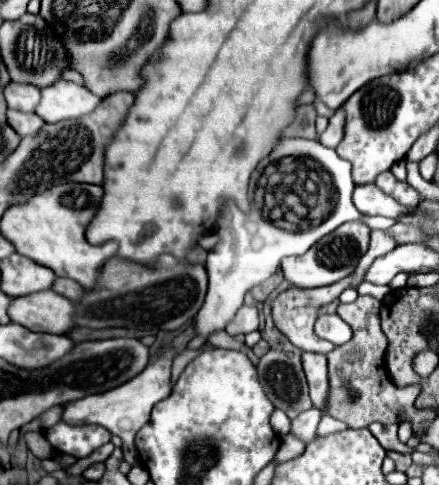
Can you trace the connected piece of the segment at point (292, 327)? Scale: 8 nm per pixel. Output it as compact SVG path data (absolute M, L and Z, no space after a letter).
M352 278L340 280L336 284L330 286L322 286L322 288L314 288L314 290L286 290L282 292L274 304L272 304L272 316L276 322L276 328L280 328L280 332L284 332L288 336L288 340L298 346L304 352L316 352L316 354L328 354L334 344L330 344L328 340L322 340L316 336L314 332L314 320L316 320L316 310L328 302L332 302L336 296L340 296L348 286L350 286Z

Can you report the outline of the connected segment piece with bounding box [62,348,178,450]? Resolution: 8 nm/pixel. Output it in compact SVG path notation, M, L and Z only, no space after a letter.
M166 348L154 362L150 362L134 380L128 380L126 384L112 388L110 392L100 392L94 396L86 396L78 402L70 402L64 406L62 420L68 424L98 424L110 430L112 434L120 436L124 442L124 448L130 450L134 446L136 432L148 422L150 410L156 402L170 396L174 384L172 384L172 360L178 354L176 348Z

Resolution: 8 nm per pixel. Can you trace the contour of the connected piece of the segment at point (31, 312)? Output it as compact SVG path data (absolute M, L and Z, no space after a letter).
M54 290L20 296L14 298L14 304L10 304L10 320L34 332L66 334L76 326L74 314L76 306L64 296L58 296Z

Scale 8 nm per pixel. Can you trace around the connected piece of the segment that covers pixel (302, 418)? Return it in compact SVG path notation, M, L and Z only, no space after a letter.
M310 408L302 412L298 418L292 420L292 434L302 438L304 442L312 442L316 438L316 428L320 418L322 418L322 412L318 412L318 408Z

